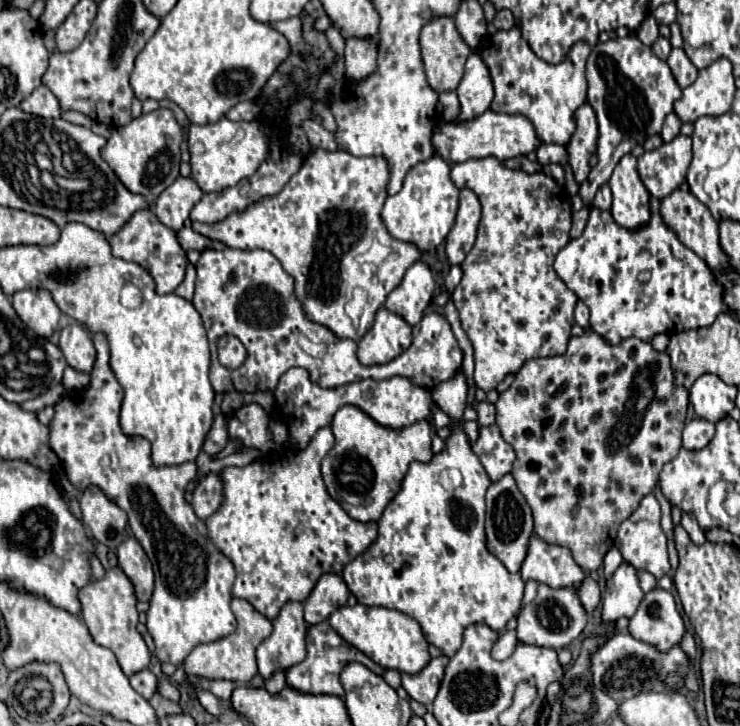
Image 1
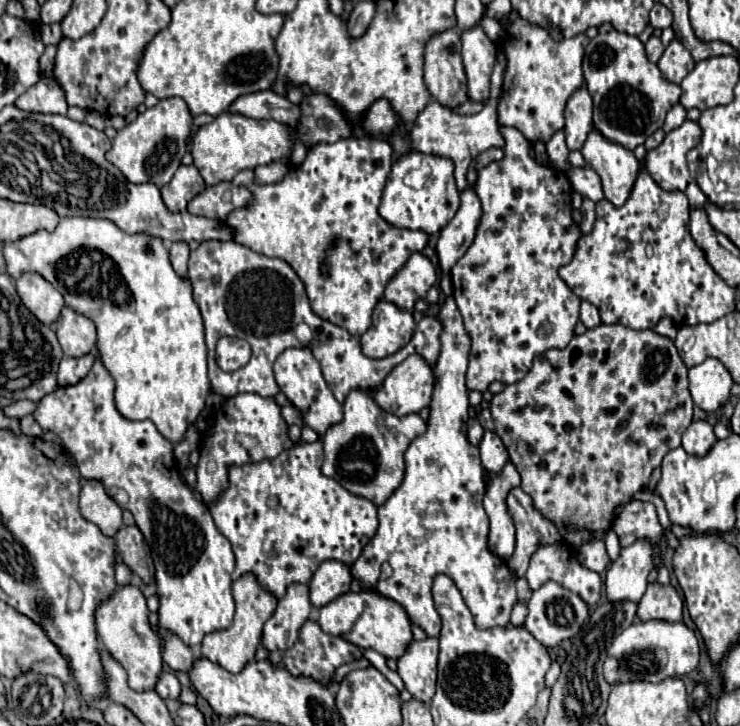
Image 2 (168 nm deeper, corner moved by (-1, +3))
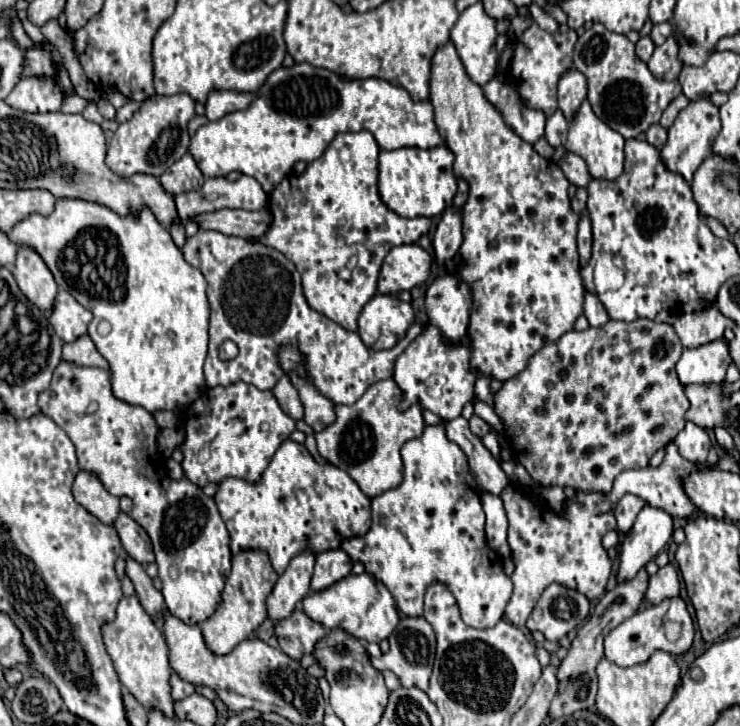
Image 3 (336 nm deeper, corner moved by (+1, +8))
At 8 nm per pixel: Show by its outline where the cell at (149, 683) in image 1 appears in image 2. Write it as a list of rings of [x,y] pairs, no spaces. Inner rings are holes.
[[[161,673],[155,691],[161,699],[179,699],[181,693],[181,683],[173,673]]]

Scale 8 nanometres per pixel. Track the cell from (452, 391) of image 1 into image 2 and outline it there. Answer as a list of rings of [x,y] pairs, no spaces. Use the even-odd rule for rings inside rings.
[[[447,297],[441,305],[439,317],[443,325],[441,331],[441,353],[435,363],[435,391],[433,401],[429,407],[429,421],[427,431],[419,437],[415,437],[405,451],[405,479],[403,483],[393,491],[393,495],[379,507],[379,529],[361,551],[361,557],[351,565],[351,575],[361,581],[367,589],[377,589],[381,595],[397,601],[401,607],[405,607],[409,619],[413,625],[419,625],[429,637],[437,637],[441,631],[441,619],[431,605],[431,583],[437,573],[449,575],[457,589],[463,595],[465,605],[471,609],[473,621],[479,629],[491,629],[491,627],[505,627],[509,623],[511,609],[517,601],[515,591],[515,577],[505,567],[505,561],[493,555],[487,547],[487,535],[489,535],[489,519],[483,509],[483,495],[485,495],[485,477],[483,477],[483,465],[479,459],[479,449],[473,447],[467,441],[465,435],[465,421],[469,419],[469,391],[465,387],[465,371],[467,371],[467,359],[469,359],[469,347],[471,339],[463,327],[461,313],[453,301],[453,297]],[[381,563],[389,563],[393,567],[393,575],[387,581],[379,581],[379,569]]]

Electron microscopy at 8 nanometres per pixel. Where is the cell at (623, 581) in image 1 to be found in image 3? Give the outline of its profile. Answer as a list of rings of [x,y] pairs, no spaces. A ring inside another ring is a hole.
[[[645,506],[639,512],[631,532],[625,536],[619,556],[617,582],[623,584],[627,580],[633,580],[637,572],[665,548],[671,534],[673,518],[659,508]]]

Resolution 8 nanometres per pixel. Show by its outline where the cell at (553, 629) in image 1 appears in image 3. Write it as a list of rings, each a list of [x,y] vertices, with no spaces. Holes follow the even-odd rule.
[[[551,584],[543,590],[537,600],[527,628],[531,632],[541,632],[547,640],[561,640],[567,632],[575,630],[579,622],[589,614],[589,600],[569,588]]]

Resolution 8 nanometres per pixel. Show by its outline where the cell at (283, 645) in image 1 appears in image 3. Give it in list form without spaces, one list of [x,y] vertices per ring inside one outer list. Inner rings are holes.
[[[301,552],[289,562],[287,570],[279,576],[273,592],[267,598],[267,616],[273,622],[287,620],[301,604],[301,600],[309,594],[313,564],[315,556],[311,552]]]

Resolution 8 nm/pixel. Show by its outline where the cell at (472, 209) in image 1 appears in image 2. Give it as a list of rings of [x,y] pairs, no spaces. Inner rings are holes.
[[[465,189],[461,193],[461,207],[455,217],[441,229],[437,241],[437,257],[441,271],[447,275],[449,269],[465,255],[469,245],[475,239],[477,223],[481,219],[481,203],[473,189]]]

